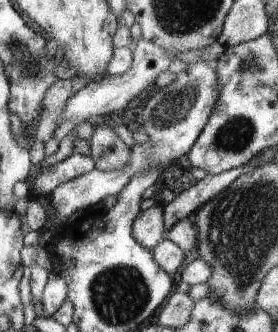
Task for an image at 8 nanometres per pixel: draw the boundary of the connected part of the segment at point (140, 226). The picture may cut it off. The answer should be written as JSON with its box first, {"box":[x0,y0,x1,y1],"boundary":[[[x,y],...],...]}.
{"box":[133,205,164,251],"boundary":[[[153,205],[135,217],[133,236],[147,250],[152,251],[164,238],[163,205]]]}

